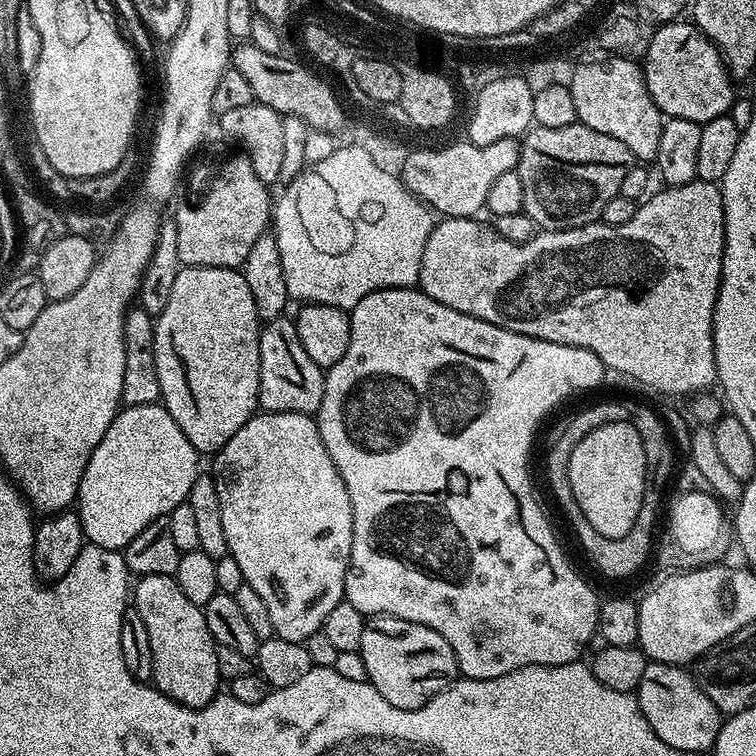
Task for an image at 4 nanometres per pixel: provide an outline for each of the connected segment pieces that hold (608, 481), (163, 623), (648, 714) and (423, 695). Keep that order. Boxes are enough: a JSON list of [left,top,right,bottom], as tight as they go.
[[569,419,646,540],[134,576,221,708],[634,662,722,754],[358,616,458,710]]

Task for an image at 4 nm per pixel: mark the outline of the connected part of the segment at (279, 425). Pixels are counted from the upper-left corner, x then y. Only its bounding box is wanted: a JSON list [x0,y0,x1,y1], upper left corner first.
[214,411,352,643]

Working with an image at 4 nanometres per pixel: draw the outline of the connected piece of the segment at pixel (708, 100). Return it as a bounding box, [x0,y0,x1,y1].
[642,22,734,125]

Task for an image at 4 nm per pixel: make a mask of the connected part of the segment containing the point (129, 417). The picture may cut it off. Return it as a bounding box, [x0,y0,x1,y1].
[76,403,200,551]

